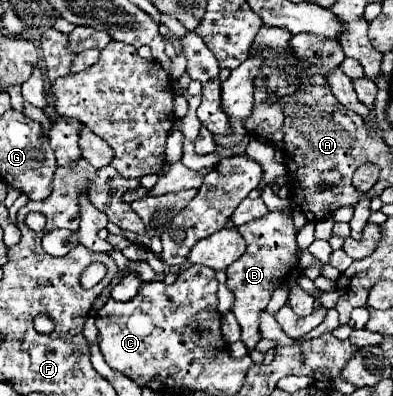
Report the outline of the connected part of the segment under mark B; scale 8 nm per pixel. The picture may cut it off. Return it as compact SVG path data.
M278 209L274 213L268 213L266 217L254 219L238 231L246 239L246 253L234 261L232 265L226 267L226 287L234 293L236 301L232 305L232 313L236 315L240 329L242 329L242 341L248 351L254 351L258 341L260 341L260 331L258 331L258 317L266 309L272 291L286 281L288 273L294 269L300 257L300 249L296 245L296 231L292 225L292 213L290 209Z

